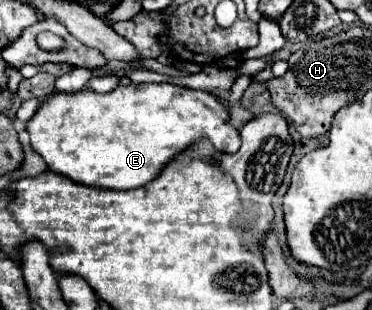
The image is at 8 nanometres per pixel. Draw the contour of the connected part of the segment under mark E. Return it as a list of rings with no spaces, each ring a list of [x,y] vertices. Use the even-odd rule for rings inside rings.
[[[142,83],[142,85],[118,85],[114,91],[102,95],[96,93],[92,89],[84,89],[84,91],[76,91],[76,93],[54,93],[50,97],[44,99],[44,103],[38,107],[38,111],[34,113],[34,117],[28,121],[26,131],[30,133],[30,145],[32,149],[46,161],[48,169],[68,177],[70,181],[78,183],[78,185],[88,185],[88,187],[98,187],[98,189],[112,189],[112,191],[128,191],[128,189],[136,189],[138,185],[146,185],[148,181],[152,181],[152,177],[156,177],[156,173],[160,173],[160,167],[164,167],[176,153],[180,153],[180,149],[186,149],[192,141],[198,141],[202,137],[210,139],[212,145],[222,151],[222,153],[236,153],[236,149],[240,149],[240,133],[228,123],[228,109],[224,105],[224,101],[220,101],[216,95],[208,93],[208,91],[194,91],[194,89],[186,89],[180,85],[170,85],[170,83]]]

